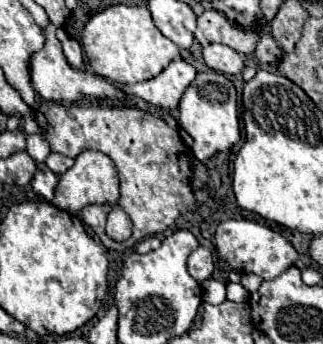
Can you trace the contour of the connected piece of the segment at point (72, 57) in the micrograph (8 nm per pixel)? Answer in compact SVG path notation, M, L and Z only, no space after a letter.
M64 43L62 45L62 51L64 51L64 55L66 55L66 61L72 65L72 67L76 67L76 69L86 69L84 67L84 63L82 63L82 59L80 59L80 45L78 43Z

